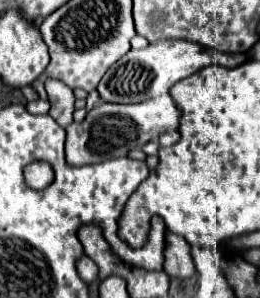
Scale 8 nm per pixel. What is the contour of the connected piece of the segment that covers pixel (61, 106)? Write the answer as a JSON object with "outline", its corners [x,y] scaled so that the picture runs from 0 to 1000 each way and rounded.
{"outline":[[[181,265],[173,272],[173,305],[196,346],[188,386],[235,419],[258,426],[265,413],[281,413],[281,346],[288,346],[288,319],[273,299],[258,299],[258,285],[227,279],[219,265]]]}

